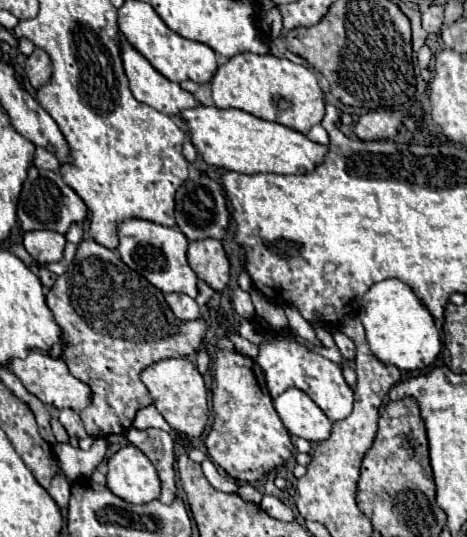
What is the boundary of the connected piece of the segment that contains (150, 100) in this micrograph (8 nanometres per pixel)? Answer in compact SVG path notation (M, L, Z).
M121 35L121 39L119 39L119 49L121 49L123 69L125 69L125 75L127 75L127 79L129 79L129 89L131 89L131 93L133 93L133 97L135 97L137 101L141 101L141 103L145 103L145 105L149 105L149 107L153 107L153 109L169 115L169 117L177 117L183 109L199 105L191 93L183 91L177 83L173 83L173 81L169 81L167 77L163 77L123 35Z

